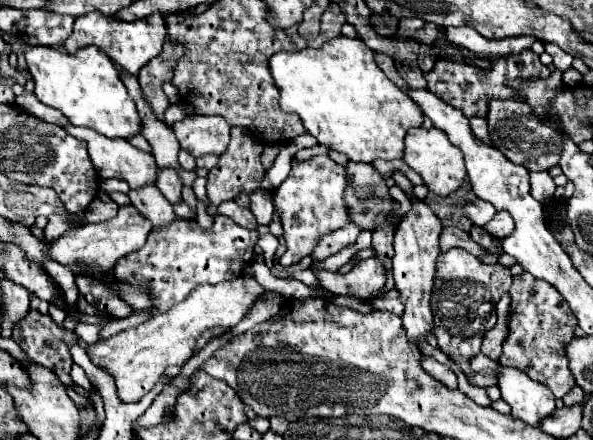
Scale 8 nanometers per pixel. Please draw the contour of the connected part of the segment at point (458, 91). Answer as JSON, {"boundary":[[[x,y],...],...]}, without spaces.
{"boundary":[[[522,50],[520,54],[510,56],[484,56],[486,60],[492,60],[492,68],[484,72],[482,68],[476,68],[476,64],[468,62],[454,62],[452,58],[438,58],[434,68],[430,72],[424,72],[424,78],[428,82],[428,90],[436,96],[440,96],[444,102],[452,104],[454,108],[462,110],[466,118],[484,118],[488,120],[488,100],[516,100],[516,92],[512,92],[512,86],[506,82],[510,80],[536,80],[536,76],[548,76],[548,66],[540,62],[540,56],[532,50]]]}

